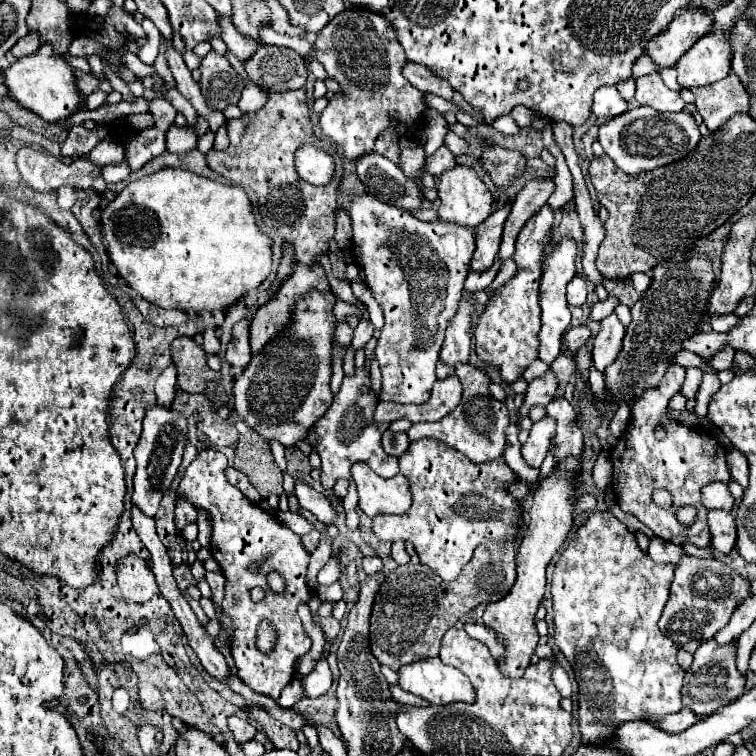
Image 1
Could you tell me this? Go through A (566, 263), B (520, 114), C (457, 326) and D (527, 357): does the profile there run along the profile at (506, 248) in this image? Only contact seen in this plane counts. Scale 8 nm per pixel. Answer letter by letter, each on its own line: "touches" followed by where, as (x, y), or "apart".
A: apart
B: apart
C: apart
D: touches (523, 225)

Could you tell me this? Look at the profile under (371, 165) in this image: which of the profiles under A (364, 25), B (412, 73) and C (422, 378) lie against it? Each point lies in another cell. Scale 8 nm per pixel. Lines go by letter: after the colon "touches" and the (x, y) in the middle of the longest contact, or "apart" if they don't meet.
A: touches (363, 156)
B: apart
C: touches (386, 202)

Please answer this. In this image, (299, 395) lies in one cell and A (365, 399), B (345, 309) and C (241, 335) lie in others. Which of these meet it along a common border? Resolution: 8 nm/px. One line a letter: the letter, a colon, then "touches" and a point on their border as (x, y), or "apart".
A: touches (324, 412)
B: touches (333, 311)
C: touches (245, 367)

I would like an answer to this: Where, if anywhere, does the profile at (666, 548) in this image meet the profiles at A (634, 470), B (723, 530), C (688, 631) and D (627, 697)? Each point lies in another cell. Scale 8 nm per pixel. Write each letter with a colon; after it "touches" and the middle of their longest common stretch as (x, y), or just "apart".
A: touches (667, 540)
B: apart
C: touches (679, 559)
D: touches (658, 562)

